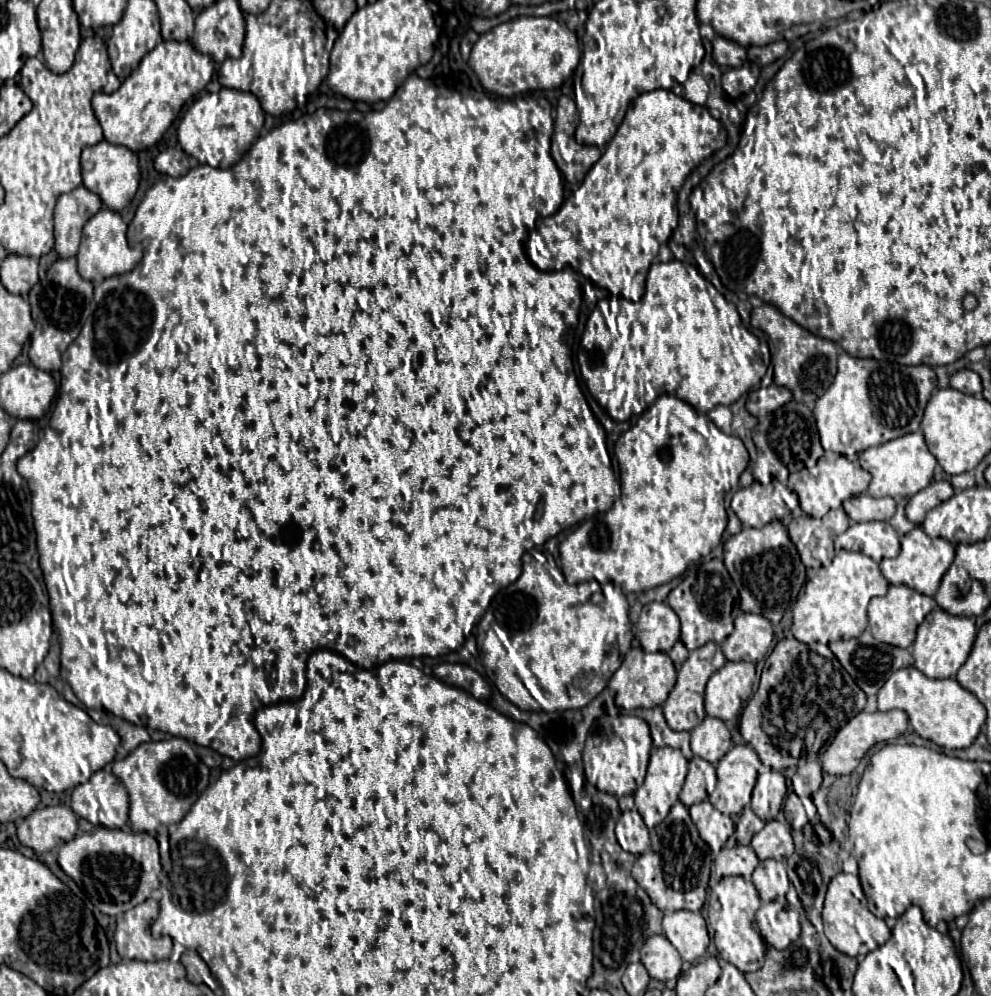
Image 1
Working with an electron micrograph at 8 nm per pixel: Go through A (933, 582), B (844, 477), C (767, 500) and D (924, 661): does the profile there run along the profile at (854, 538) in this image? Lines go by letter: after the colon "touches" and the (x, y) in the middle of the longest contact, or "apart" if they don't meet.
A: touches (896, 555)
B: apart
C: apart
D: apart

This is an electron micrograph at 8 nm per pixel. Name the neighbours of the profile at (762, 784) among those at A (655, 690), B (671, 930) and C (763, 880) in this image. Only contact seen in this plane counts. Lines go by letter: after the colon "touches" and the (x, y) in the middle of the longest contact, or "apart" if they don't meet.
A: apart
B: apart
C: apart

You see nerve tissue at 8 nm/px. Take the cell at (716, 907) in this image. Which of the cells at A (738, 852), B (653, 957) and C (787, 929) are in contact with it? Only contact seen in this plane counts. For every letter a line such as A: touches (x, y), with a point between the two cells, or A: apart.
A: touches (735, 875)
B: apart
C: touches (760, 933)

